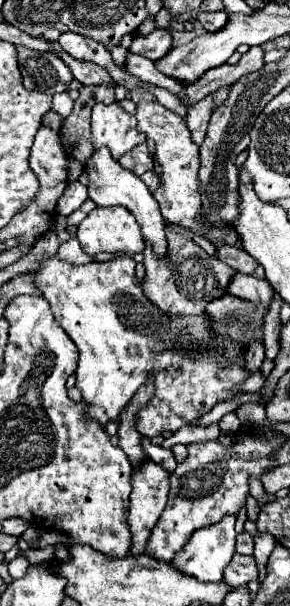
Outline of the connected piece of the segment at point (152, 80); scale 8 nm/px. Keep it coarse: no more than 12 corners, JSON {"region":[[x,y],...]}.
{"region":[[128,52],[124,66],[142,82],[166,88],[184,90],[178,80],[158,72],[154,62]]}

